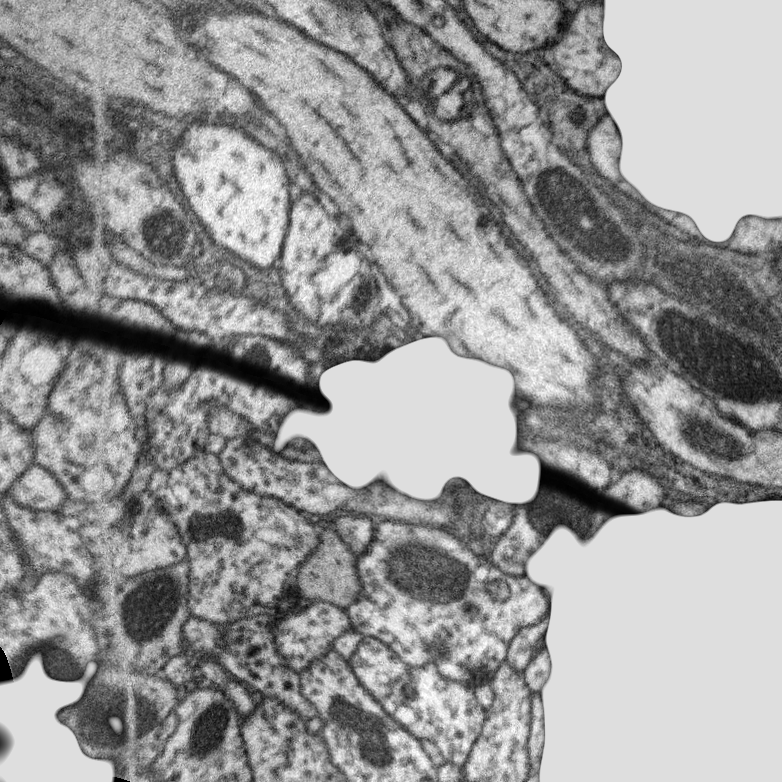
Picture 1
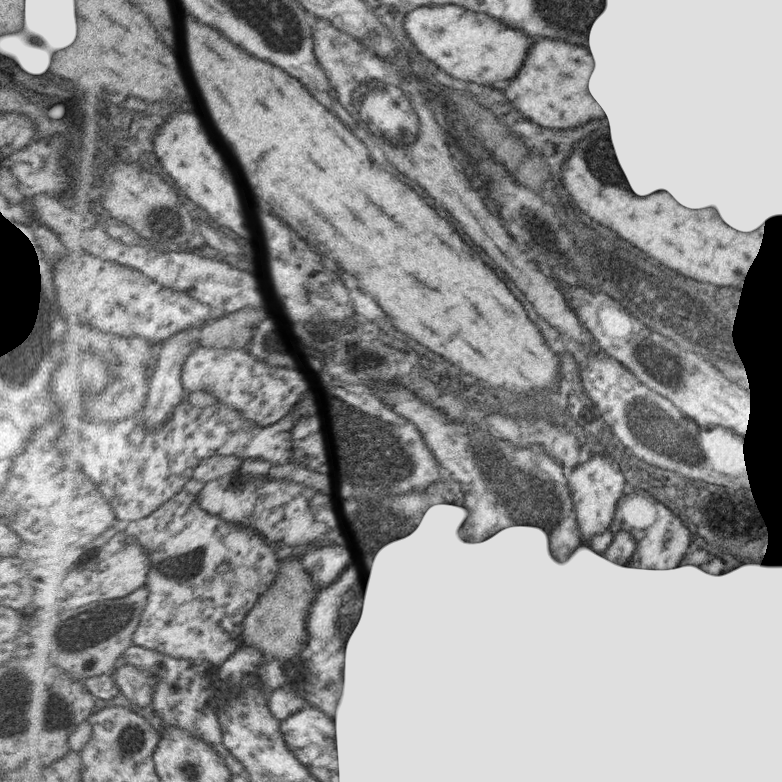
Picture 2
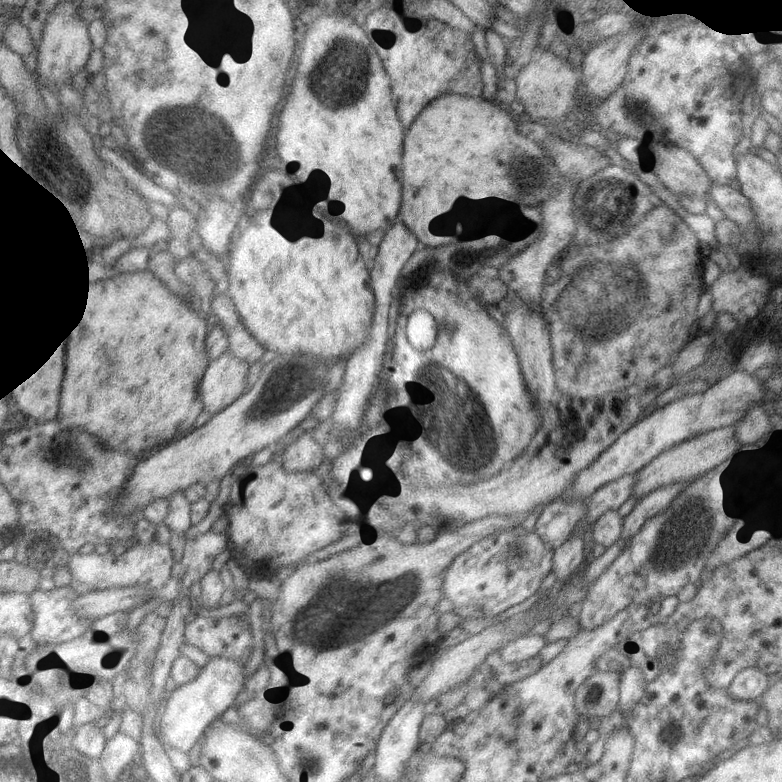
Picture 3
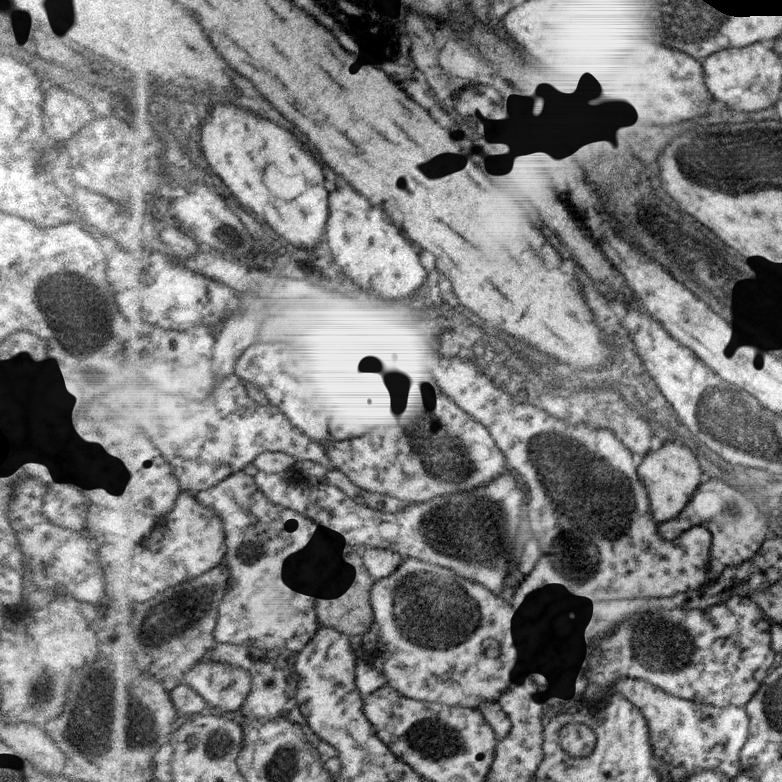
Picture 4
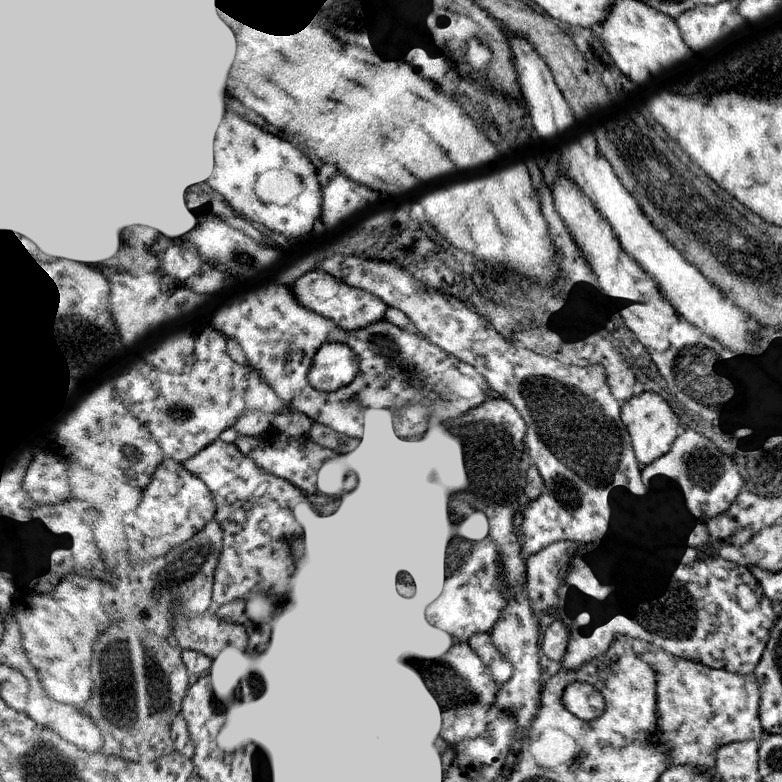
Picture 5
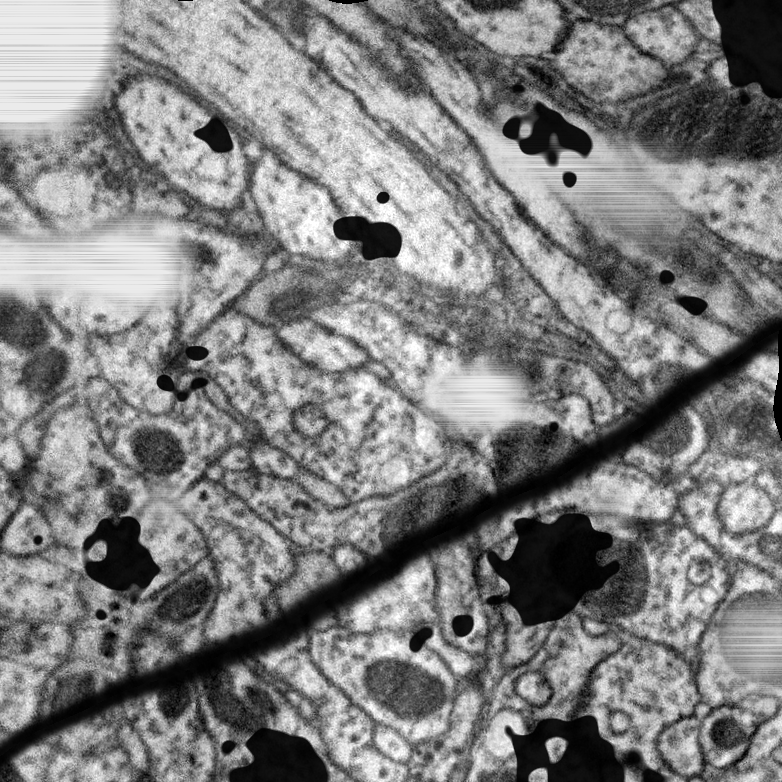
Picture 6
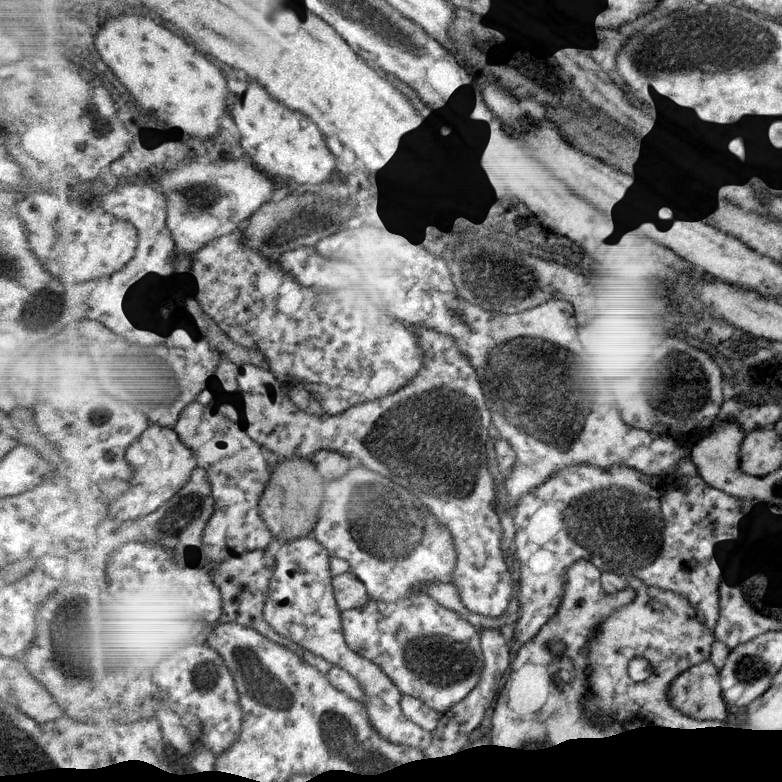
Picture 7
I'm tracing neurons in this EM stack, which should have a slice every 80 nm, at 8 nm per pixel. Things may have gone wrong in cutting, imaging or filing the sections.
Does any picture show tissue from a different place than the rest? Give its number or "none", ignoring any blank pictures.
3

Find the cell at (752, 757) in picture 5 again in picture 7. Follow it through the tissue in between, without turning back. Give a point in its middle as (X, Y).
(697, 693)

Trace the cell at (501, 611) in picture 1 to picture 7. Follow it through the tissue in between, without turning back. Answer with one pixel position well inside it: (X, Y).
(391, 542)

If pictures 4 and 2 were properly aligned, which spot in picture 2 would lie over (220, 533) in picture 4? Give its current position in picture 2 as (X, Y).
(155, 552)

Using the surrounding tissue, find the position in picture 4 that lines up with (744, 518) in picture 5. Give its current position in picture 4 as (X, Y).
(768, 560)

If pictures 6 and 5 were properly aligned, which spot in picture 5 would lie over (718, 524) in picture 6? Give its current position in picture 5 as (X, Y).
(758, 557)

